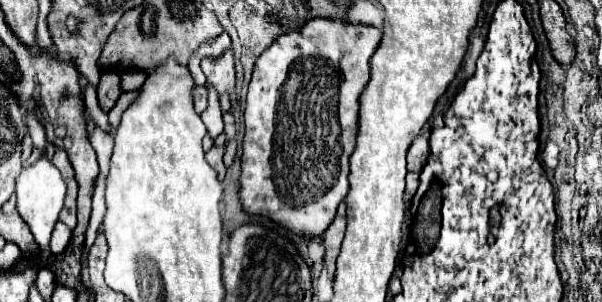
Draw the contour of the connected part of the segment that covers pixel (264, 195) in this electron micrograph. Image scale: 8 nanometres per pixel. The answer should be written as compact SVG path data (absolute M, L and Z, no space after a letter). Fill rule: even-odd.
M311 18L299 30L277 36L257 58L245 104L239 178L243 212L267 216L303 238L325 234L349 190L347 174L359 128L359 96L369 82L369 58L379 40L381 30L375 26L341 26L337 20ZM331 28L337 32L333 34Z

